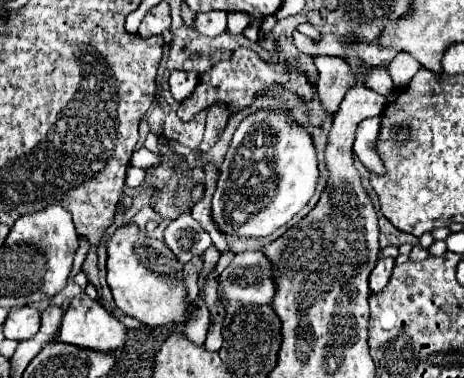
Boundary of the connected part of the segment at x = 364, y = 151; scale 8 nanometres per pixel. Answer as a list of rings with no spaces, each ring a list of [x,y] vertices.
[[[381,117],[367,118],[359,124],[357,128],[357,138],[355,138],[355,154],[361,160],[361,164],[367,168],[367,172],[383,176],[385,174],[385,166],[375,150],[375,142],[379,136]]]

